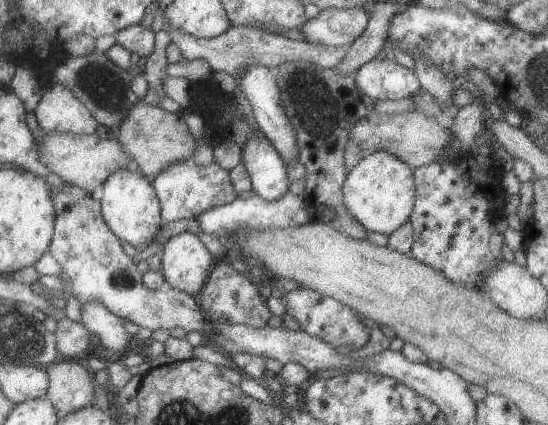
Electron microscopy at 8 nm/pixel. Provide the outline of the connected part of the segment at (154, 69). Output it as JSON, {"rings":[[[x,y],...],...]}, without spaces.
{"rings":[[[157,32],[155,34],[155,50],[153,54],[147,58],[145,62],[145,68],[143,68],[143,78],[147,80],[149,88],[147,88],[147,94],[141,102],[145,104],[151,104],[151,106],[157,106],[159,98],[165,96],[163,90],[161,90],[161,80],[165,78],[165,66],[169,64],[167,58],[165,58],[165,48],[167,44],[171,42],[171,38],[167,36],[167,32]]]}

